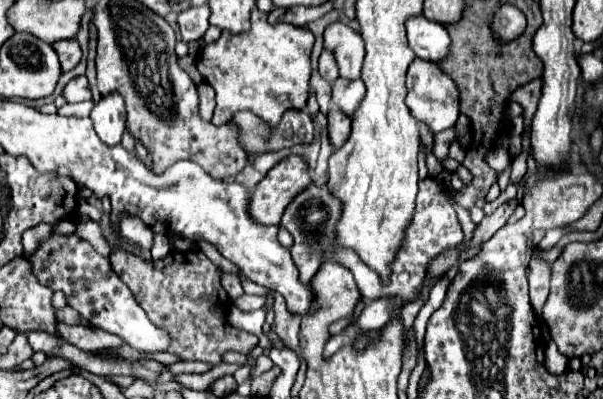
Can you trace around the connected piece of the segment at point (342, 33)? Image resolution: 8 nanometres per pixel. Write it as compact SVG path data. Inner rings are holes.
M334 22L324 32L324 48L336 54L340 76L348 80L360 78L364 60L364 40L358 32L342 22Z

